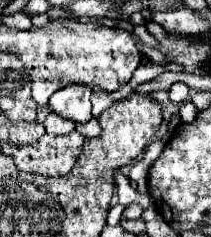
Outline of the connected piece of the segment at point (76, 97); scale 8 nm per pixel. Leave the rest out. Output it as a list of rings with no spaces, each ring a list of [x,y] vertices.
[[[71,85],[65,89],[59,89],[47,103],[49,111],[57,113],[63,119],[75,121],[75,123],[87,123],[91,115],[91,89]]]

